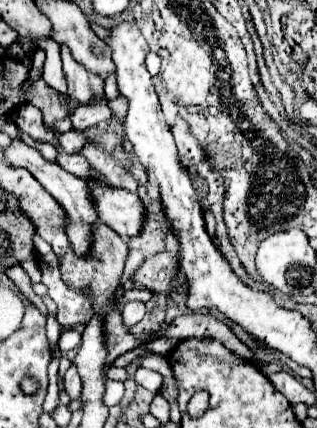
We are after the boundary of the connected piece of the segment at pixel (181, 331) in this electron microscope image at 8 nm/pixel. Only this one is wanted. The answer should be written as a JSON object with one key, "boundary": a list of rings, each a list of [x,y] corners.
{"boundary":[[[191,312],[185,316],[177,316],[165,330],[161,328],[159,332],[155,332],[155,338],[159,336],[173,338],[173,340],[185,340],[191,336],[193,338],[215,338],[223,342],[229,350],[237,352],[241,358],[247,358],[247,360],[253,358],[253,350],[245,346],[225,322],[217,320],[211,314],[203,314],[203,312]]]}

